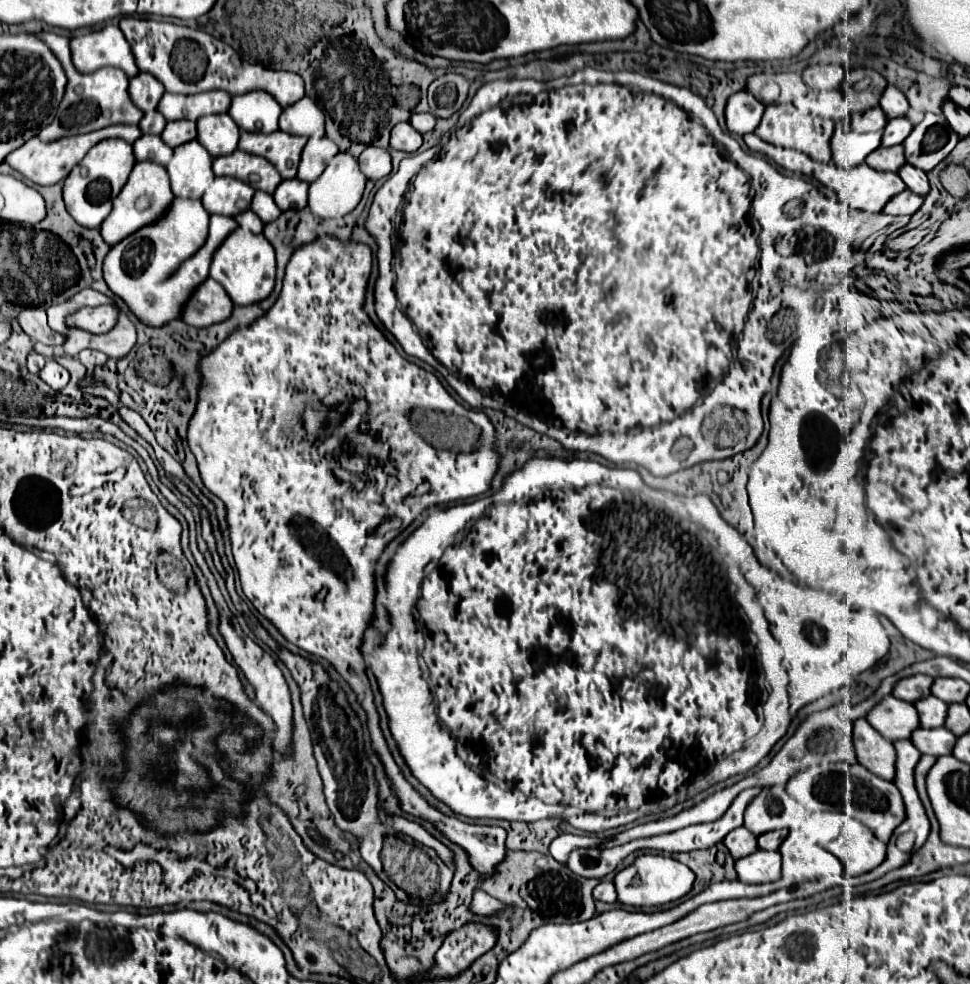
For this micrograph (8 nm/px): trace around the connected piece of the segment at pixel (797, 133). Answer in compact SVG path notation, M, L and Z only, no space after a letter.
M792 103L788 105L768 105L758 129L754 131L762 141L772 145L782 145L790 149L798 149L810 155L814 161L830 163L830 137L834 133L834 121L822 117L806 117Z

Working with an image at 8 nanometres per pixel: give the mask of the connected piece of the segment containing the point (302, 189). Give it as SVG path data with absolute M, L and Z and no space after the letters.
M288 179L278 185L274 193L274 201L278 203L278 207L282 207L282 211L304 209L308 205L306 191L308 191L308 183L300 179Z

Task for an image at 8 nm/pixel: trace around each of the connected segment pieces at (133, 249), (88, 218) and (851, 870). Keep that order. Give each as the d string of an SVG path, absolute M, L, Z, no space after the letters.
M174 199L170 211L148 227L142 227L132 237L126 237L114 245L102 265L104 281L114 295L118 295L128 309L146 327L164 327L162 323L162 303L150 303L146 295L158 289L168 289L168 277L178 269L178 263L190 259L198 247L203 247L208 236L210 214L198 199Z
M106 139L94 145L64 181L64 203L72 219L82 227L100 227L112 211L114 197L126 185L134 163L132 145L124 139Z
M812 813L806 823L810 825L810 831L816 837L818 845L840 859L840 863L844 865L844 873L848 877L868 873L886 859L886 845L854 817L848 817L844 813Z

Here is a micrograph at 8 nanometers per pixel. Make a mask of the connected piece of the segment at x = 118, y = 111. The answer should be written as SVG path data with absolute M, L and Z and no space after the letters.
M38 33L38 37L42 41L46 41L46 45L54 51L54 55L60 59L60 63L68 75L66 95L58 107L58 117L38 133L38 137L42 141L56 141L56 139L68 137L68 135L90 133L90 131L98 131L102 127L118 125L118 123L138 125L138 121L142 119L144 113L132 103L132 99L128 95L128 75L126 73L122 73L116 67L102 67L90 75L84 75L84 73L76 71L76 67L72 65L68 37L62 37L56 33Z

